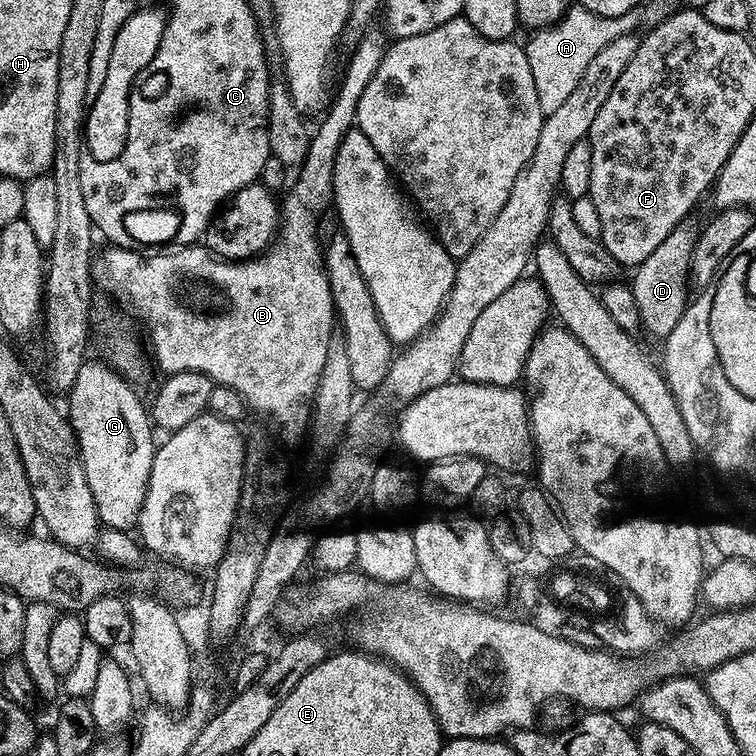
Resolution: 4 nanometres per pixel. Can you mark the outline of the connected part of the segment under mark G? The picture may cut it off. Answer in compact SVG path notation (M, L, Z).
M85 359L74 386L66 394L68 408L66 415L76 432L76 441L80 447L80 457L86 470L86 482L90 485L90 494L94 494L94 506L104 528L117 528L123 532L135 529L140 523L140 511L146 502L146 490L150 482L150 470L156 457L158 440L152 437L154 425L149 409L140 401L140 396L127 384L125 377L112 367L111 363Z

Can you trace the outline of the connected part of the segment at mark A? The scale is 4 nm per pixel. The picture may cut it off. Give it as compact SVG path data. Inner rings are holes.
M579 6L569 7L568 13L548 28L537 28L524 44L524 53L530 62L530 71L534 74L534 86L538 89L538 106L542 106L544 113L558 110L570 93L578 78L582 78L582 70L590 66L590 58L602 50L602 46L610 46L614 38L631 36L642 24L639 11L627 12L621 16L603 16L594 14L590 10Z

